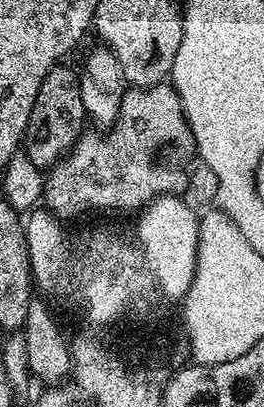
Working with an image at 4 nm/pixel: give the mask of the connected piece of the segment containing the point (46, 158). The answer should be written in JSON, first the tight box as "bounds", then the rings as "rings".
{"bounds":[24,63,87,171],"rings":[[[66,63],[54,65],[52,71],[44,75],[40,91],[36,91],[36,103],[32,103],[32,115],[26,124],[24,148],[28,159],[41,171],[59,164],[83,132],[82,121],[84,125],[87,115],[80,99],[78,74],[77,68],[69,69]]]}

